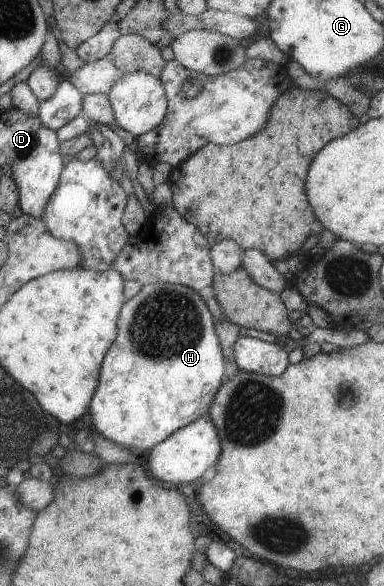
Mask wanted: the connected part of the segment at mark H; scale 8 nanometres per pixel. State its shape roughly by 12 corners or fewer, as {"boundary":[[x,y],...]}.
{"boundary":[[198,291],[124,304],[85,423],[140,454],[222,387]]}

